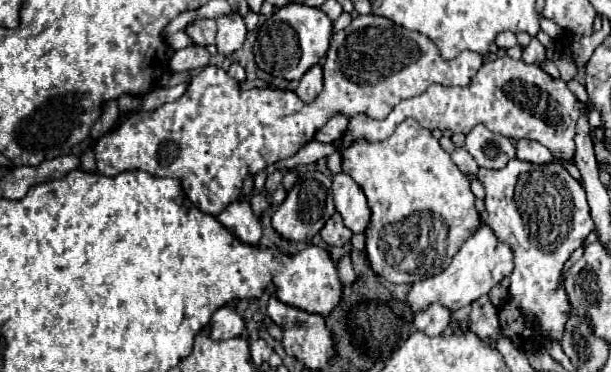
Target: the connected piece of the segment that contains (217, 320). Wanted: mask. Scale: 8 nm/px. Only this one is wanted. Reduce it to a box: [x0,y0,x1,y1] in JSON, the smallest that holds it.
[211,306,245,340]

